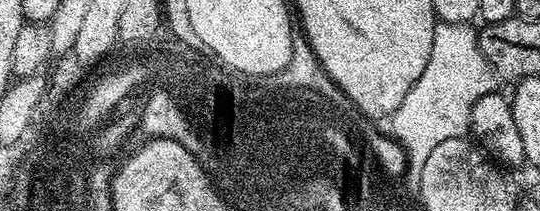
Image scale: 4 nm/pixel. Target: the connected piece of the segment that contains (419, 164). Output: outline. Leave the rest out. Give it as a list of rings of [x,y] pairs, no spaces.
[[[435,22],[428,65],[424,65],[424,73],[416,77],[416,85],[408,89],[404,101],[388,117],[389,134],[406,150],[411,184],[420,181],[424,161],[428,161],[432,149],[444,141],[463,138],[471,130],[473,107],[486,94],[496,91],[495,73],[484,53],[480,53],[478,31],[472,28],[470,23]]]

